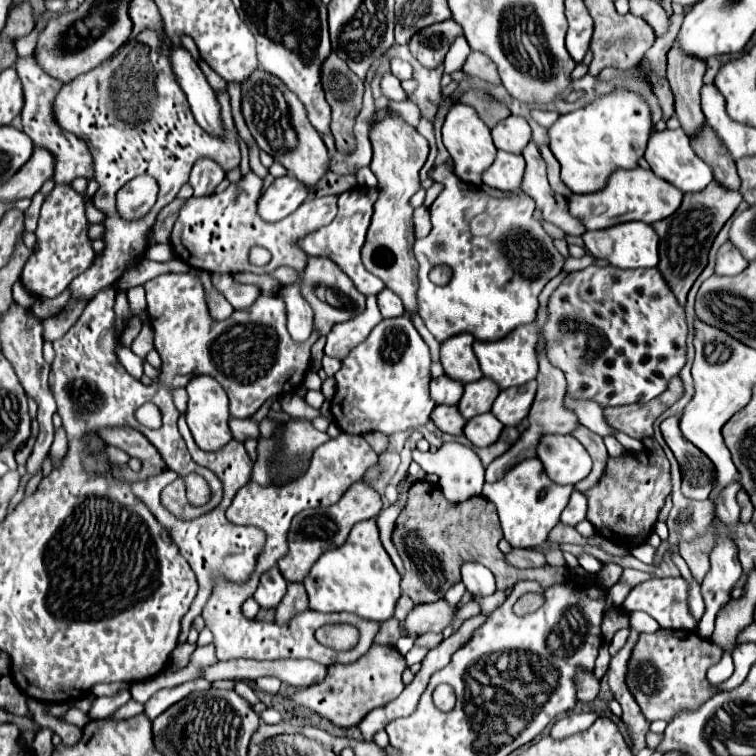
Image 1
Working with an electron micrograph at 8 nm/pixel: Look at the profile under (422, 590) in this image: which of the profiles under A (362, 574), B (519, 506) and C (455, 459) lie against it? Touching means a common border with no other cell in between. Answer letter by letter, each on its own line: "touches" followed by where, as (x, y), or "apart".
A: touches (400, 583)
B: touches (496, 512)
C: touches (451, 500)

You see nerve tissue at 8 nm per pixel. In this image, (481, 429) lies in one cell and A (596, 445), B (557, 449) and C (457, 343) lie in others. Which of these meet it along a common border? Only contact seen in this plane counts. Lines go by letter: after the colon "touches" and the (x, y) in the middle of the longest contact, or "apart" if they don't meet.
A: apart
B: apart
C: apart

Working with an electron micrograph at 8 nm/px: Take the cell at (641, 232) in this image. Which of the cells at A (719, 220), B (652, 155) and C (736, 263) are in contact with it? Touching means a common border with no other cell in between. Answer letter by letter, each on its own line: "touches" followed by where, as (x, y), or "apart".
A: touches (658, 244)
B: apart
C: apart

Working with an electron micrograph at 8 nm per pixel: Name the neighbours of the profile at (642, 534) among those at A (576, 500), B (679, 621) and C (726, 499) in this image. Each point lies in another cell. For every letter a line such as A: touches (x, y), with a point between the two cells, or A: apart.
A: touches (586, 505)
B: apart
C: apart

